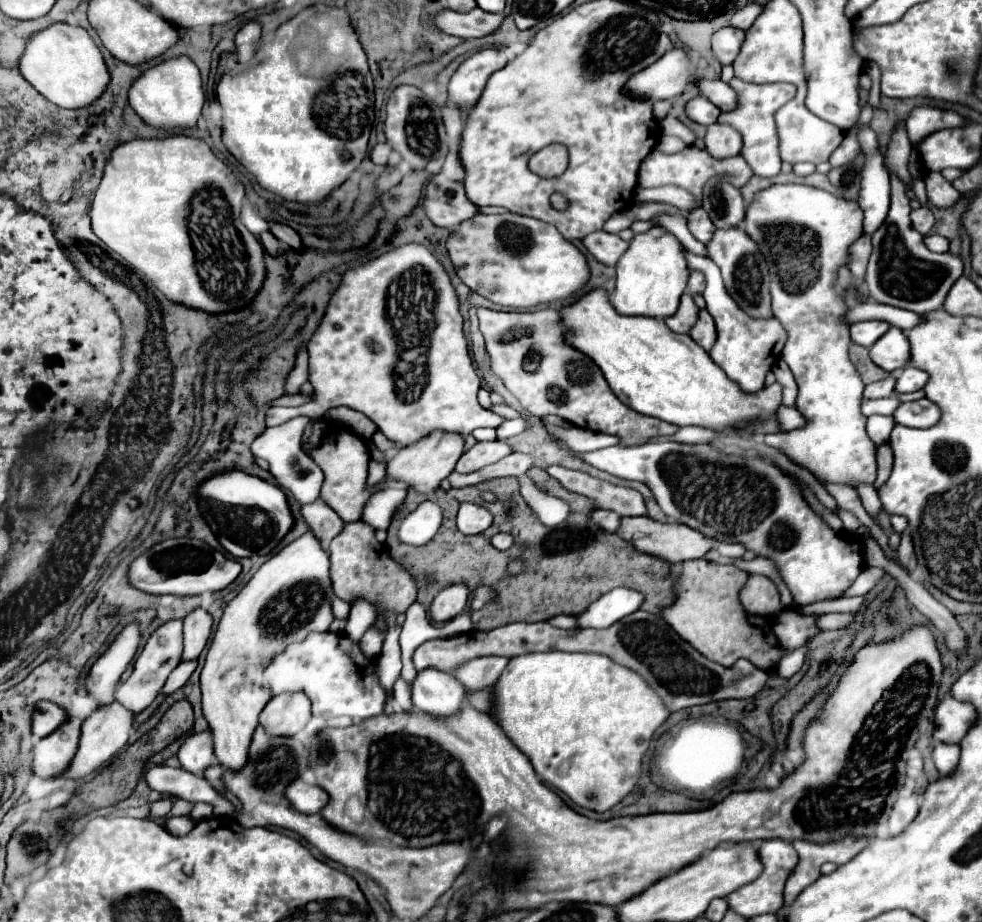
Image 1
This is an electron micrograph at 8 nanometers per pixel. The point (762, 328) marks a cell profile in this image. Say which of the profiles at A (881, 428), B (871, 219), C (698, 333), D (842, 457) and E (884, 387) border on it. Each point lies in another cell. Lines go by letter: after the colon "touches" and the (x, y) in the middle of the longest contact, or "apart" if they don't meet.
A: apart
B: apart
C: touches (715, 327)
D: touches (785, 331)
E: apart

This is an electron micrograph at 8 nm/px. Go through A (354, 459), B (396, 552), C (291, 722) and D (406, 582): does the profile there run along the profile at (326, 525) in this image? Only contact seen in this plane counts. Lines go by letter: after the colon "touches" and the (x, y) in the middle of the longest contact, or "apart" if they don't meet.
A: touches (332, 508)
B: apart
C: touches (317, 540)
D: touches (336, 535)

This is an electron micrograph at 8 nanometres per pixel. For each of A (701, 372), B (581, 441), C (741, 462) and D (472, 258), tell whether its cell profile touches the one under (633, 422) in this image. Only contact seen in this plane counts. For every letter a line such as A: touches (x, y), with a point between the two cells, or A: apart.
A: touches (607, 381)
B: touches (598, 431)
C: touches (645, 442)
D: touches (539, 306)

